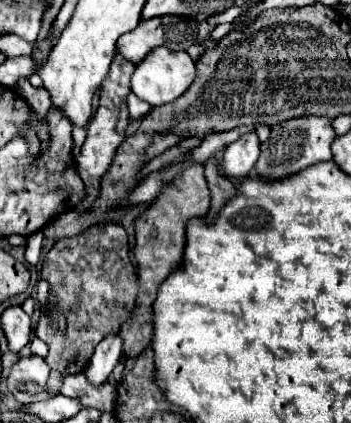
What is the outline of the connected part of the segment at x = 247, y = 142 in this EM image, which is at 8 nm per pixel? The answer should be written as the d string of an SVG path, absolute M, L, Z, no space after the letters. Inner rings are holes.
M255 132L251 134L243 134L239 140L235 140L233 144L229 144L225 148L225 156L223 156L223 170L227 176L233 176L233 178L243 178L251 172L251 168L255 166L257 162L257 156L259 156L259 138Z

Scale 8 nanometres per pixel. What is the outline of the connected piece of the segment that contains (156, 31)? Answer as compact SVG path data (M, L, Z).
M159 16L141 20L141 24L117 40L119 52L139 64L153 48L165 46L169 50L187 50L197 44L197 20L185 16Z

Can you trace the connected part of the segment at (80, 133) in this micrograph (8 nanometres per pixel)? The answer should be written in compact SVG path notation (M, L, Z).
M87 126L85 128L73 127L72 137L73 137L73 148L72 148L72 156L75 158L86 139L87 136Z

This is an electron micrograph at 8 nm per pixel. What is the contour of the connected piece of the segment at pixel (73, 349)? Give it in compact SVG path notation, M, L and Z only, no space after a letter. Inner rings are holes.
M117 222L93 224L83 234L59 240L45 256L41 278L51 284L57 302L51 296L51 320L41 316L35 334L49 346L45 358L51 368L49 392L57 394L63 378L83 372L95 346L105 336L117 334L121 324L133 314L139 284L129 258L125 228Z

